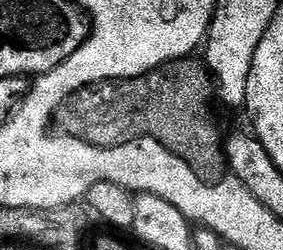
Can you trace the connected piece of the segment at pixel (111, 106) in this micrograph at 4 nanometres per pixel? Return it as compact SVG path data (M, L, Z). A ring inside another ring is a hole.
M180 56L175 60L169 60L157 70L151 70L148 74L138 78L118 78L115 80L105 80L103 82L92 82L88 87L88 92L77 91L62 102L53 115L53 125L61 135L70 138L82 140L84 143L91 145L91 148L98 149L100 146L118 146L121 142L138 142L147 139L149 142L157 142L162 144L170 152L174 152L174 156L178 156L186 164L190 164L190 168L204 182L218 182L225 177L228 170L228 157L224 155L225 135L220 135L220 122L216 119L216 114L212 111L212 98L214 102L214 79L203 61L195 62L195 57Z

